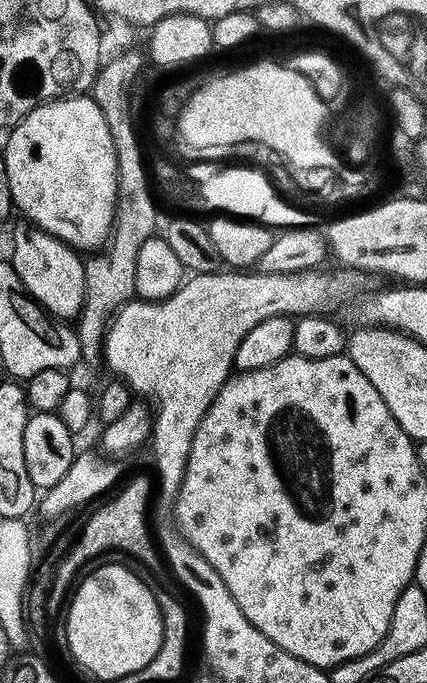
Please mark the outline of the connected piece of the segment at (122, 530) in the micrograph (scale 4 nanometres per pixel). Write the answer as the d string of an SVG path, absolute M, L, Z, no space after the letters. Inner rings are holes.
M144 476L134 477L124 489L121 487L115 493L117 496L113 500L105 499L103 501L105 504L85 522L80 537L77 535L73 539L71 548L65 552L64 557L56 566L56 574L52 578L52 591L48 593L49 605L55 606L60 603L63 605L66 593L73 587L74 581L77 579L76 571L80 567L83 569L87 566L90 558L103 557L104 552L125 552L126 555L141 560L148 568L154 567L158 562L161 563L162 556L154 543L153 533L152 536L148 533L148 495L154 492L153 481L149 480Z

